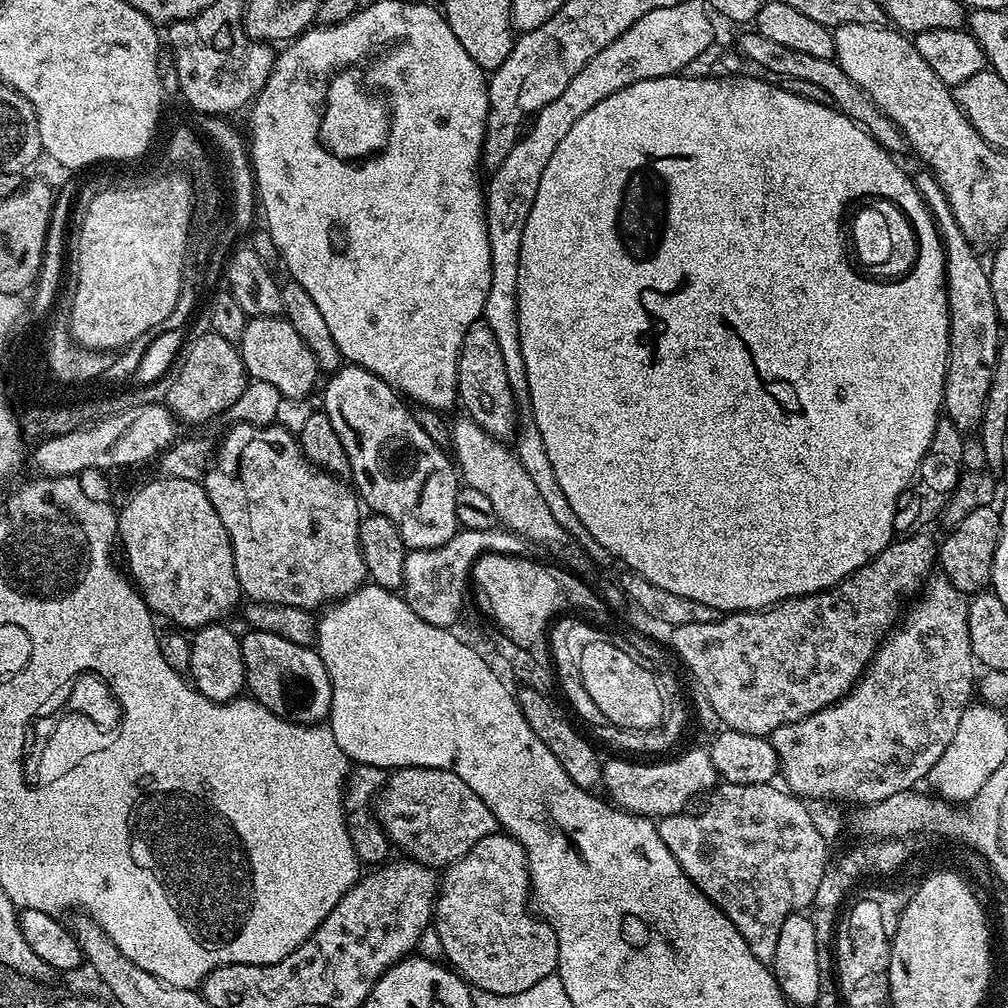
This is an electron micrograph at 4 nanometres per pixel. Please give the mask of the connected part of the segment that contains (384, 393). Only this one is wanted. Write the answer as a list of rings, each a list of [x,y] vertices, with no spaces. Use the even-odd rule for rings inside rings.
[[[345,363],[338,371],[331,373],[327,380],[322,411],[330,418],[334,431],[338,433],[338,442],[342,442],[346,450],[348,472],[359,499],[367,507],[369,504],[372,512],[390,518],[394,526],[398,526],[398,534],[402,534],[404,547],[409,550],[437,548],[450,542],[450,538],[454,538],[458,531],[454,510],[458,469],[453,457],[436,444],[434,438],[422,430],[422,426],[418,426],[413,409],[407,408],[409,405],[402,399],[401,393],[382,378],[370,374],[370,370]]]

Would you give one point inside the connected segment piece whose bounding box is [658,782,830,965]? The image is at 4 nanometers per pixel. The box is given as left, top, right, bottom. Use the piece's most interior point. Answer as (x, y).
(756, 852)

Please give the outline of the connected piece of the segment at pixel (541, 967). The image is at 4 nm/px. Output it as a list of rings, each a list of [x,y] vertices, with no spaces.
[[[493,834],[482,838],[482,842],[475,844],[460,860],[456,860],[453,864],[448,865],[446,871],[443,873],[442,879],[439,881],[438,891],[436,893],[434,931],[438,934],[438,942],[442,942],[444,960],[447,961],[455,971],[459,972],[473,989],[481,992],[489,992],[490,994],[498,994],[499,996],[522,994],[522,990],[530,990],[530,986],[534,986],[534,982],[538,982],[542,978],[551,976],[556,972],[558,938],[554,934],[551,926],[539,915],[534,914],[533,909],[530,907],[528,859],[524,853],[523,846],[521,846],[514,837],[507,834]]]

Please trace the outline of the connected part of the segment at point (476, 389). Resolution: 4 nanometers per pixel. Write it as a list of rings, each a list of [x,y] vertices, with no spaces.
[[[483,319],[474,321],[462,338],[460,357],[456,363],[456,391],[459,403],[464,403],[467,419],[473,420],[486,434],[496,440],[511,441],[518,432],[518,401],[506,378],[506,362],[502,362],[502,350],[498,350],[498,338]]]

